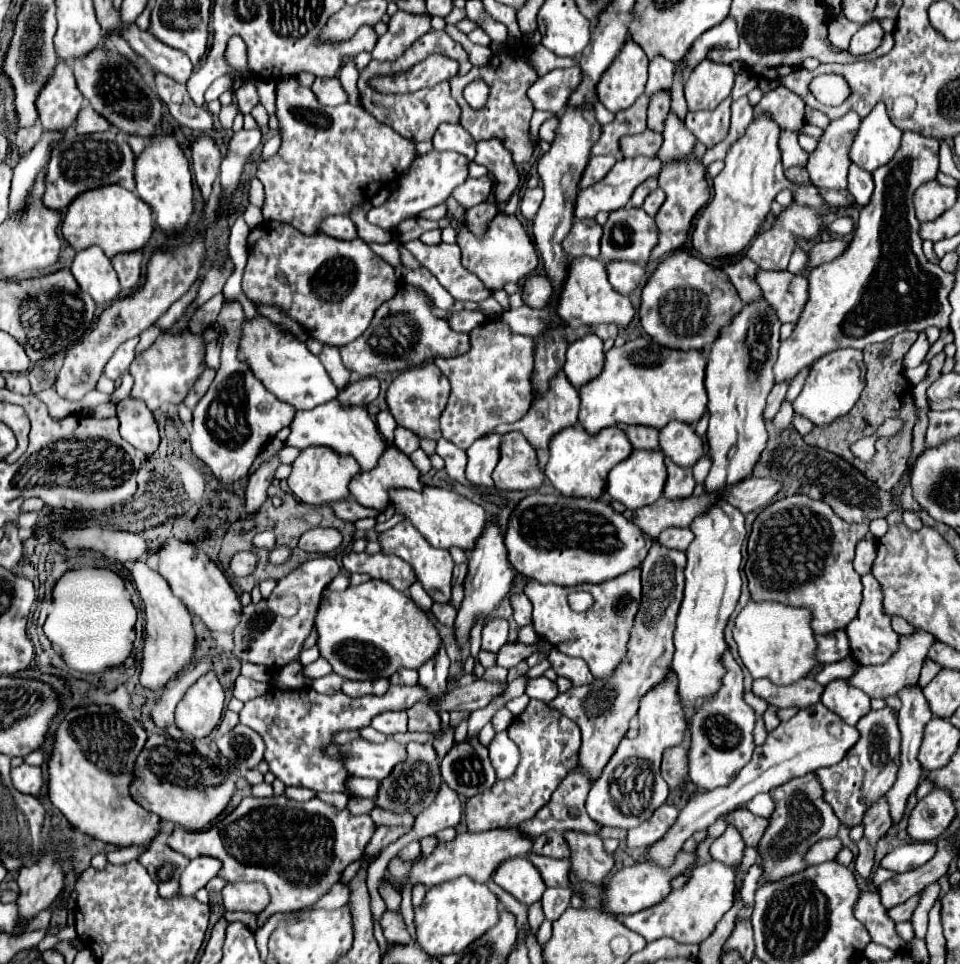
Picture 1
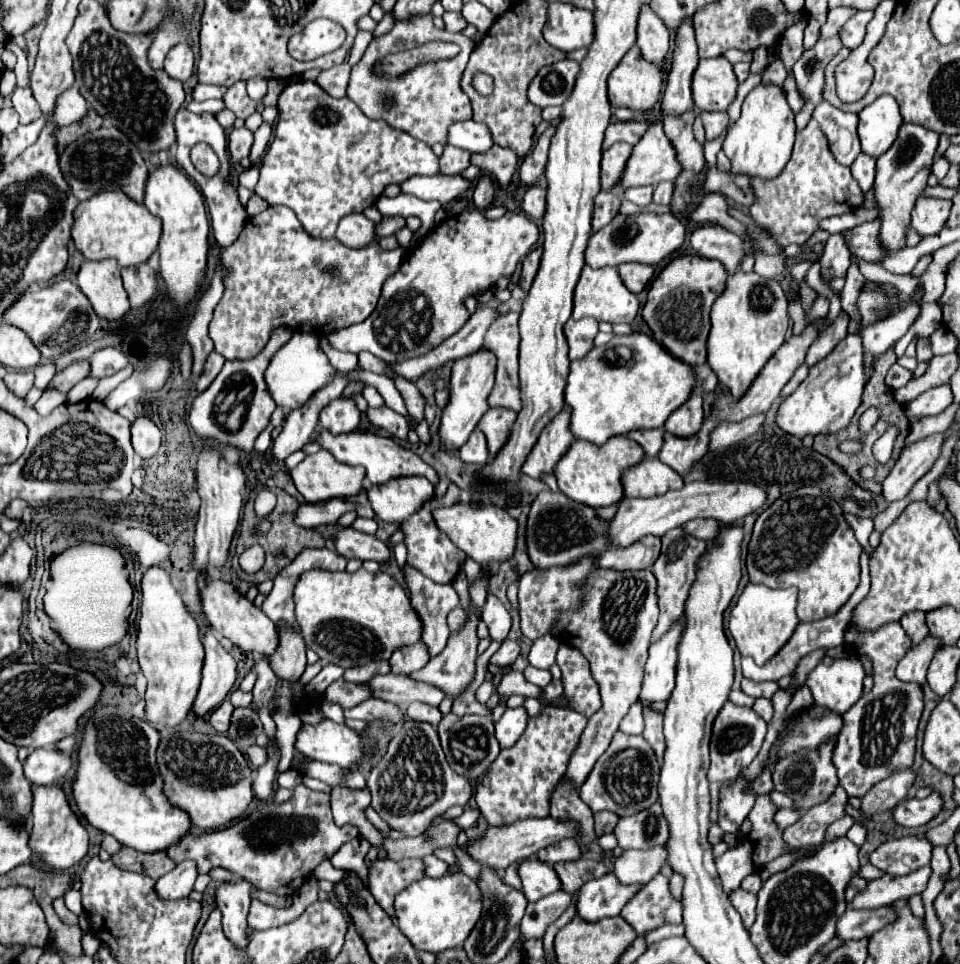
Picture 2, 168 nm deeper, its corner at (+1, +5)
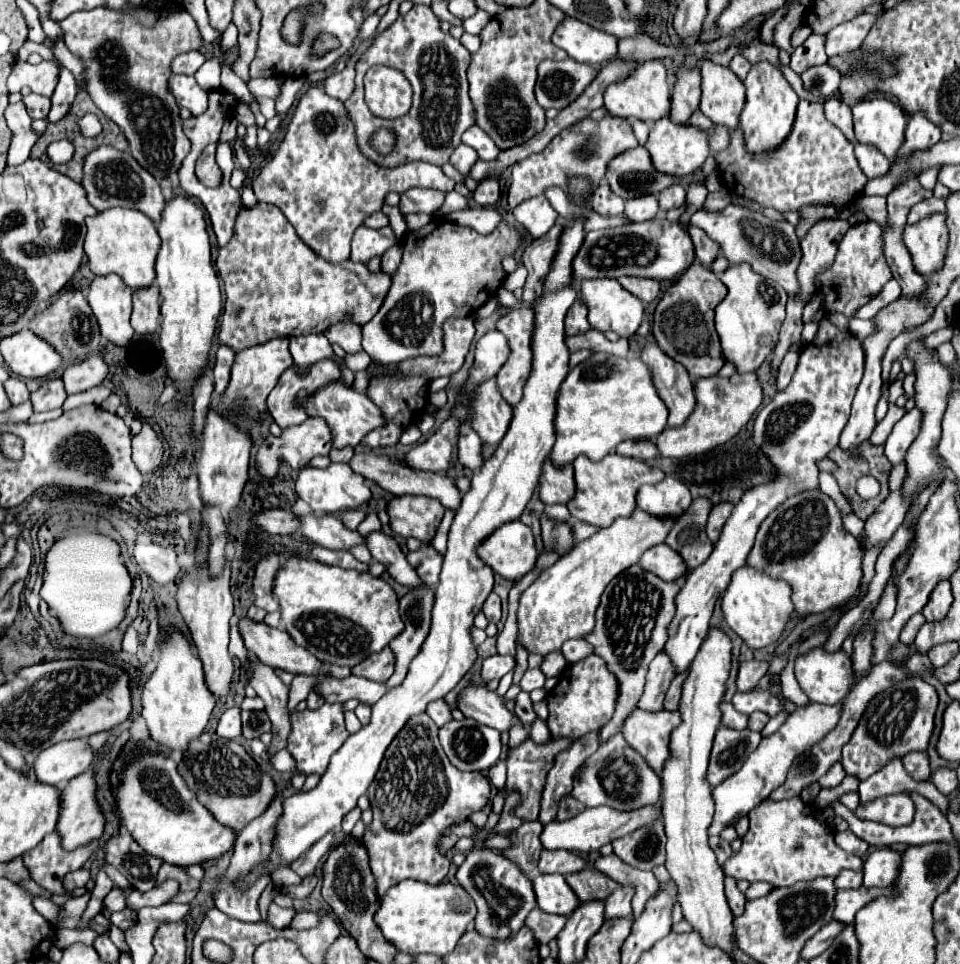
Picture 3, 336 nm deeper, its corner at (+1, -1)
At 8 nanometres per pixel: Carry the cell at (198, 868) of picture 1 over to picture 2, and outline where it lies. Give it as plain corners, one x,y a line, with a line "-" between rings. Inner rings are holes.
184,861
178,863
170,873
166,873
162,879
156,881
156,893
162,899
182,899
188,897
194,881
198,877
196,863
194,861

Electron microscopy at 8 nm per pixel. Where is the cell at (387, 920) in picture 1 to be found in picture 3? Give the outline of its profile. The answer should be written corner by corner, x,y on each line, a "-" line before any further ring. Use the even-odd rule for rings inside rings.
420,713
416,717
410,717
408,725
400,729
400,733
394,737
392,745
388,747
388,753
384,755
384,761
380,763
380,769
370,785
368,797
372,807
372,823
364,831
364,845
368,847
370,855
370,867
376,877
376,891
378,897
382,897
392,885
396,885
402,879
420,879
430,885
442,883
450,861
442,857
436,849
442,833
456,823
466,821
474,811
480,811
486,807
488,799
492,795
492,783
488,777
480,771
458,771
446,757
440,739
438,739
438,727
428,717
428,713

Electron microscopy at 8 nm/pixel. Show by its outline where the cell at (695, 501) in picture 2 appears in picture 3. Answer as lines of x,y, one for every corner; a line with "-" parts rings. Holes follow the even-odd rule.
636,509
630,517
618,517
610,527
598,529
590,539
576,543
566,555
562,555
552,567
544,569
540,577
526,589
522,591
518,599
518,645
522,645
528,653
536,655
548,655
552,651
560,651
560,645
568,639
582,639
594,629
594,613
600,603
600,595
606,589
606,585
624,569
630,565
638,563
642,553
654,545
660,545
666,541
674,519
656,519
640,509

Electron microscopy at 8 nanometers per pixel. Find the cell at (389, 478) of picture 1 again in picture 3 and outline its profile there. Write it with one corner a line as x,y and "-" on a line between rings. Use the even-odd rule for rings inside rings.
402,495
394,497
388,505
390,527
396,535
414,537
424,541
432,541
436,529
442,521
444,507
436,499
418,497
418,495

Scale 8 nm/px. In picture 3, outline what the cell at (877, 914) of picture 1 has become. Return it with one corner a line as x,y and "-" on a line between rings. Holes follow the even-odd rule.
844,869
838,873
838,877
834,879
834,885
838,889
858,889
862,885
862,871
850,871

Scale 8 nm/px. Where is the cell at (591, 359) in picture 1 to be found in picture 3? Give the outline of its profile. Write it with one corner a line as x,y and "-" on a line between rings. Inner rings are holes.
578,299
566,315
566,335
580,335
590,329
586,313
588,313
588,309
584,309
584,301

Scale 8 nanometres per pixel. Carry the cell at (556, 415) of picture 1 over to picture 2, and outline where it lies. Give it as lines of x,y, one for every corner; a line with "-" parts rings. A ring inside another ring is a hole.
564,405
556,419
552,419
552,423
548,423
548,427
544,427
544,431
540,433
536,447
524,461
522,473
540,479
542,473
554,469
554,465
566,453
572,441
572,431
568,431
568,405

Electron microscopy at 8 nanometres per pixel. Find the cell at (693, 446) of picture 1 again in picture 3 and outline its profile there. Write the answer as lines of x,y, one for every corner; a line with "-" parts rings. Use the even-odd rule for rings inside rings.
646,343
640,359
648,363
656,391
670,411
668,425
682,425
696,405
694,381
690,379
688,371
680,363
672,361
672,357
668,357
662,349
658,349
656,343

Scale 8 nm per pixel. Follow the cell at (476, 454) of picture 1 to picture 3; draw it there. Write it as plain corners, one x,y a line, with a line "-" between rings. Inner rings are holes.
468,423
460,425
458,461
468,469
478,469
482,465
482,441
476,437
476,431

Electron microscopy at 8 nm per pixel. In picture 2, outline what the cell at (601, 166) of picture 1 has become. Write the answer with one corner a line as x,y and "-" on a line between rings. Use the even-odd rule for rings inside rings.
616,143
610,149
602,151
602,173
600,173
600,183
604,191
610,191
616,181
620,179
624,165
630,157
632,147
628,143

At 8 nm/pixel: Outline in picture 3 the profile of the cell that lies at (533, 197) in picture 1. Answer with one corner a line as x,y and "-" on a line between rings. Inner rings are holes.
540,195
520,203
514,209
514,219
528,231
532,239
538,239
544,233
548,233
548,229
556,223
558,213
552,209
550,201
544,195

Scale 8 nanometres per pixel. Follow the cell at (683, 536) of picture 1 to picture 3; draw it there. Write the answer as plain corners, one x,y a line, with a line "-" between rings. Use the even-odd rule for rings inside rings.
718,503
718,505
712,509
710,519
708,519
708,527
706,527
708,537
710,537
710,541
712,541
712,543
716,543
716,541
718,541
720,531
722,531
722,527
724,527
726,519
730,517
732,509
734,509
734,505
732,505
732,503

